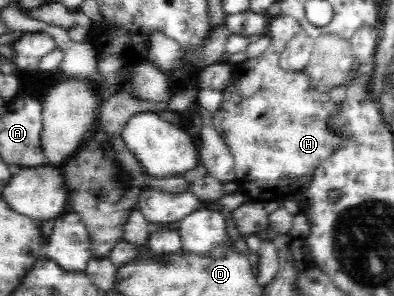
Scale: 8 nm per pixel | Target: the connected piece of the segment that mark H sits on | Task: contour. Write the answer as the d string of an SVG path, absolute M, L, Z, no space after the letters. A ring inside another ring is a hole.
M280 17L269 21L266 35L270 43L267 49L258 57L232 65L231 85L224 89L223 102L214 113L213 125L227 142L234 159L234 181L249 200L273 201L285 198L295 190L304 189L319 165L342 145L344 137L334 133L328 125L331 117L338 114L341 103L334 103L328 93L313 88L305 72L293 73L279 65L279 56L285 51L287 42L301 30L301 24L292 18Z

